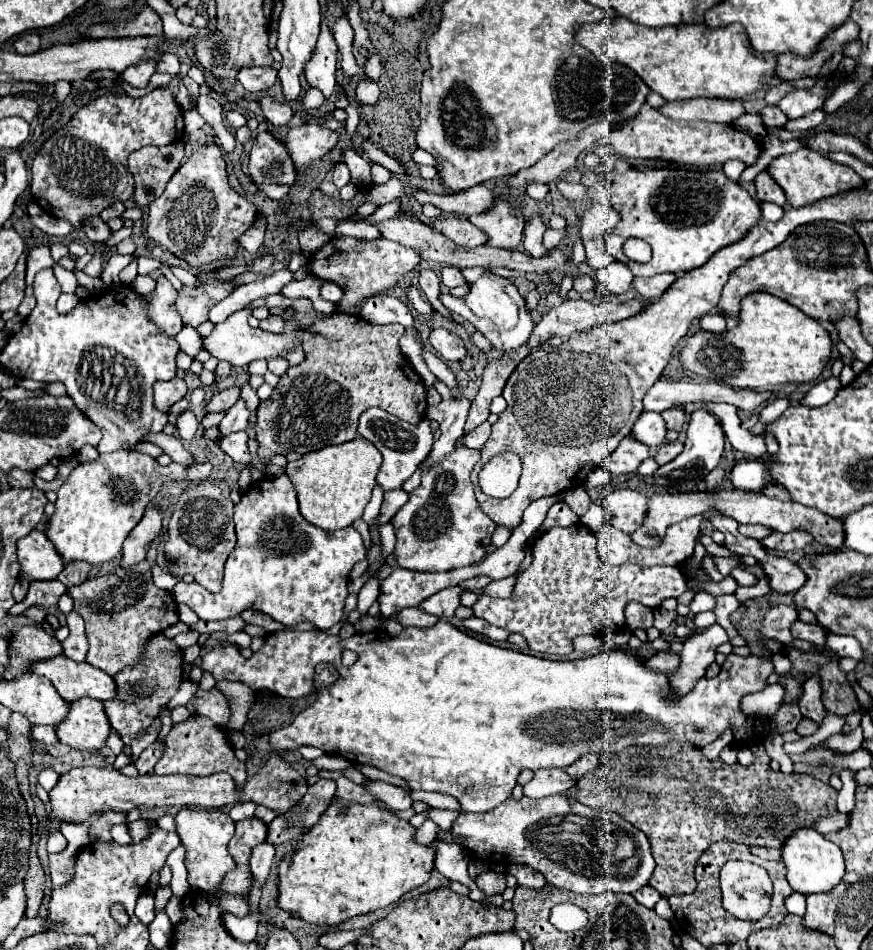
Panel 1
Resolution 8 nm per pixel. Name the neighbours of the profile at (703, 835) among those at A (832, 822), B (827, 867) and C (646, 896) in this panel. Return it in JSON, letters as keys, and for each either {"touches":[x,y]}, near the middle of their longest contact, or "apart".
{"A":{"touches":[824,816]},"B":{"touches":[794,834]},"C":{"touches":[656,889]}}

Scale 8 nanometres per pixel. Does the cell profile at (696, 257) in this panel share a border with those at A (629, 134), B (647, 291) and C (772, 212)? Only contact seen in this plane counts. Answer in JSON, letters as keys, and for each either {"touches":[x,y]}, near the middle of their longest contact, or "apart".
{"A":{"touches":[690,167]},"B":{"touches":[657,274]},"C":{"touches":[761,210]}}

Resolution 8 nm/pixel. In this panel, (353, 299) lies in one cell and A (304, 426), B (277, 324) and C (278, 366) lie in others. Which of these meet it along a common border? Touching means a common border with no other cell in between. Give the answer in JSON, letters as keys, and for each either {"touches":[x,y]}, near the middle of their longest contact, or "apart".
{"A":{"touches":[347,313]},"B":"apart","C":"apart"}

